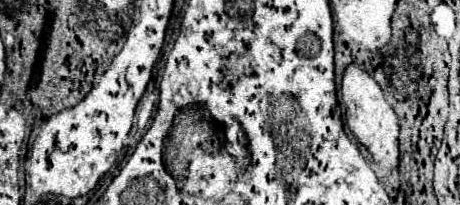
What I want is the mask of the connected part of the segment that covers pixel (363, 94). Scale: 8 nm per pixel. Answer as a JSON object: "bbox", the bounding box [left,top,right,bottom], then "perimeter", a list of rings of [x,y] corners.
{"bbox":[340,64,398,168],"perimeter":[[[350,64],[344,68],[342,74],[342,88],[340,88],[342,103],[346,109],[344,120],[356,140],[368,148],[372,158],[384,168],[396,168],[398,164],[398,116],[388,106],[382,88],[374,82],[374,78],[364,72],[362,68]]]}

